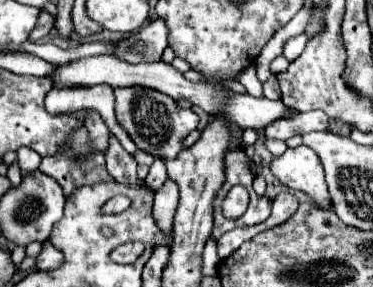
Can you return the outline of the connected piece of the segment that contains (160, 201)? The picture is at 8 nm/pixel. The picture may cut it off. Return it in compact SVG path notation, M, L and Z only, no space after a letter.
M165 180L165 184L155 192L153 218L163 234L171 234L171 222L177 208L177 200L179 200L179 192L173 180Z

